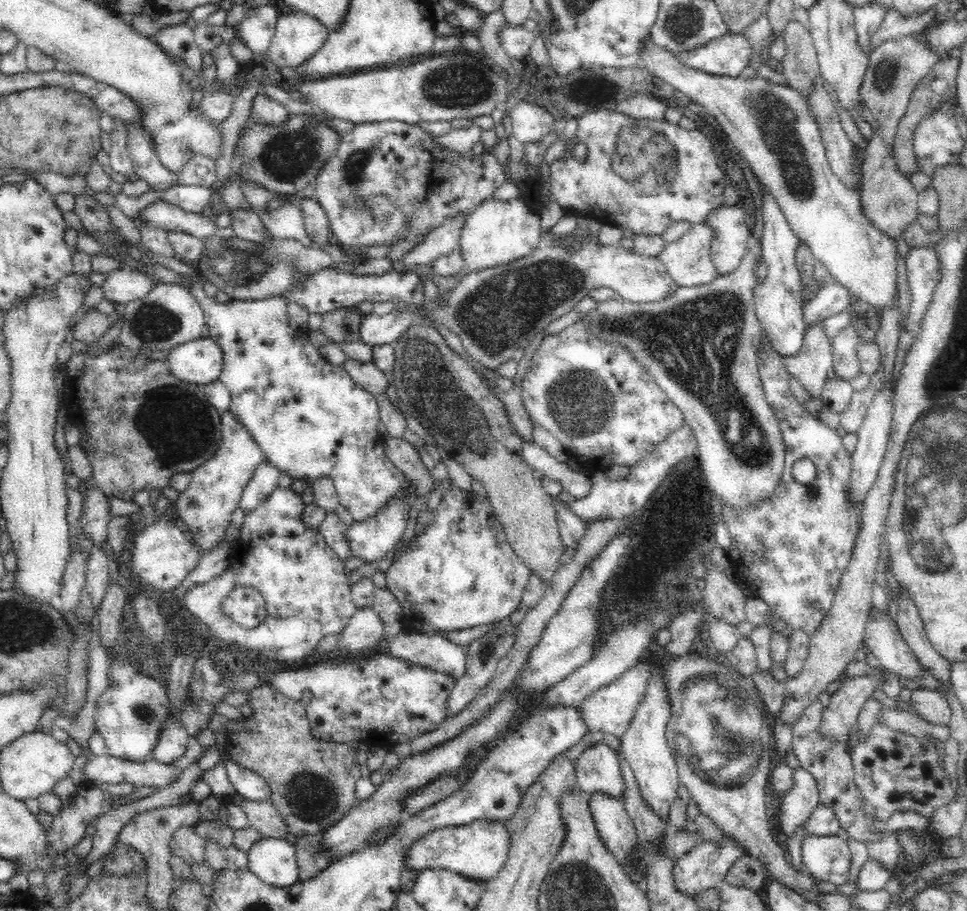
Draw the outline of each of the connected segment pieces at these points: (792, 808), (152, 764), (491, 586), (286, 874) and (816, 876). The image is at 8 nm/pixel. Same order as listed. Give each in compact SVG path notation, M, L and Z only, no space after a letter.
M798 767L793 772L792 788L779 797L780 827L784 836L792 836L794 830L807 822L812 811L820 804L818 783L814 775Z
M90 755L84 766L84 781L107 782L120 784L129 782L138 786L154 786L164 788L175 783L182 774L182 769L171 763L162 763L152 758L144 762L132 762L115 756Z
M452 485L444 493L435 515L434 522L422 534L414 536L404 551L396 554L385 572L386 587L402 605L403 614L408 618L406 628L432 636L508 619L518 609L532 572L508 543L489 497L480 499L472 489L463 491Z
M261 837L247 851L249 870L262 882L290 887L299 881L296 849L286 839Z
M807 833L801 841L802 863L815 881L830 882L839 887L846 885L850 878L851 854L847 841L834 836L818 836Z

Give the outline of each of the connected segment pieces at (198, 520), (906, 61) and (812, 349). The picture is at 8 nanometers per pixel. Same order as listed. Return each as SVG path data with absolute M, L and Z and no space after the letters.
M229 410L219 412L221 415L222 442L216 454L208 462L204 462L191 471L190 484L183 490L175 505L173 520L182 519L190 530L193 542L198 545L200 553L216 548L226 537L226 530L230 526L232 513L239 506L239 500L256 468L265 460L262 450L249 434L249 431L237 422Z
M916 33L915 35L894 37L882 42L869 55L870 62L864 72L859 90L860 98L868 106L874 119L878 121L876 130L864 150L861 164L862 188L860 200L862 211L867 220L882 231L882 234L894 239L899 238L908 225L918 218L918 192L910 179L900 172L893 155L893 142L898 121L907 109L909 98L916 85L926 77L932 68L941 61L930 45Z
M820 322L805 328L802 348L796 356L782 358L788 374L795 376L812 398L821 398L822 389L828 379L828 370L832 370L834 366L832 360L831 340L826 337L826 332Z

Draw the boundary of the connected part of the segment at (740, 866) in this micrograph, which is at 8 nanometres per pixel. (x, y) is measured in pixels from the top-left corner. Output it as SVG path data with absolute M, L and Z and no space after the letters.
M750 855L741 856L736 859L734 866L730 868L730 872L723 880L730 886L750 888L757 893L764 886L764 880L766 880L764 868L758 859Z

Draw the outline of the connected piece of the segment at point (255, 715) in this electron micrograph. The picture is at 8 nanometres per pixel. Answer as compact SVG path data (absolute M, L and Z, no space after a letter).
M269 684L258 685L249 693L248 704L253 710L250 716L228 719L220 714L212 715L207 729L216 732L225 728L227 738L224 752L230 760L266 781L270 788L270 802L278 809L290 834L304 836L325 831L348 814L348 810L357 803L355 782L361 777L360 765L356 761L357 750L352 748L351 743L317 740L310 733L310 721L306 716L306 698L296 702Z

